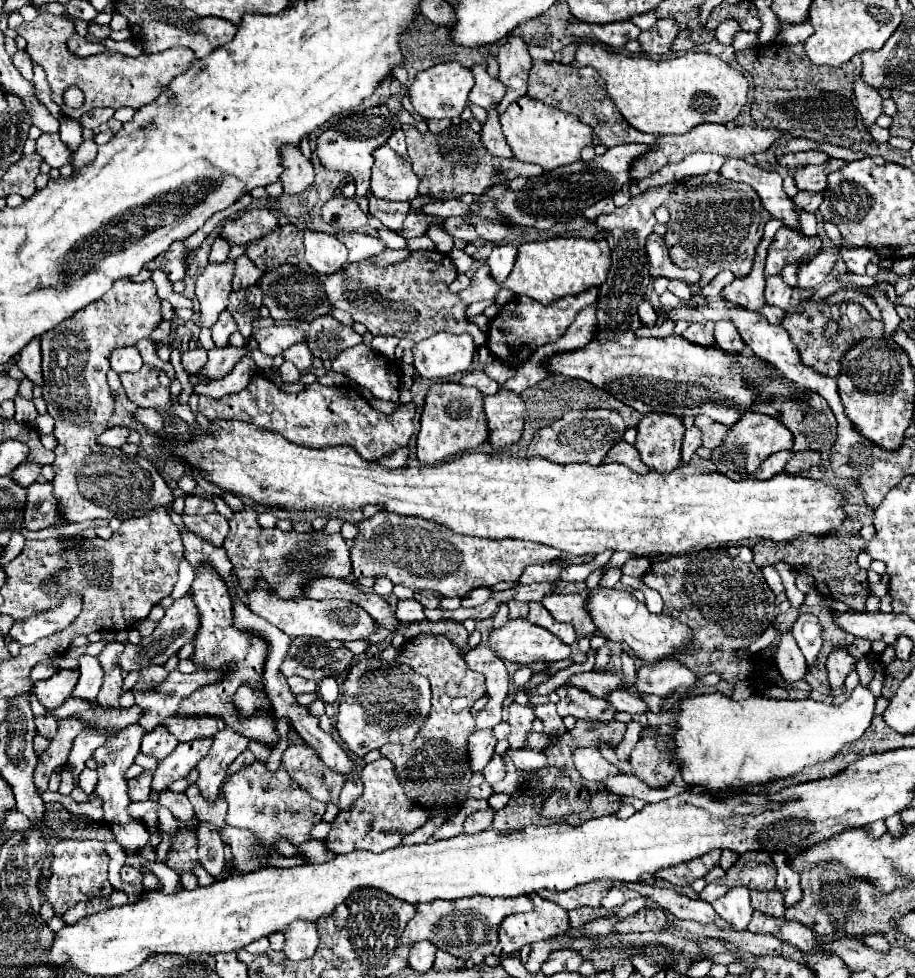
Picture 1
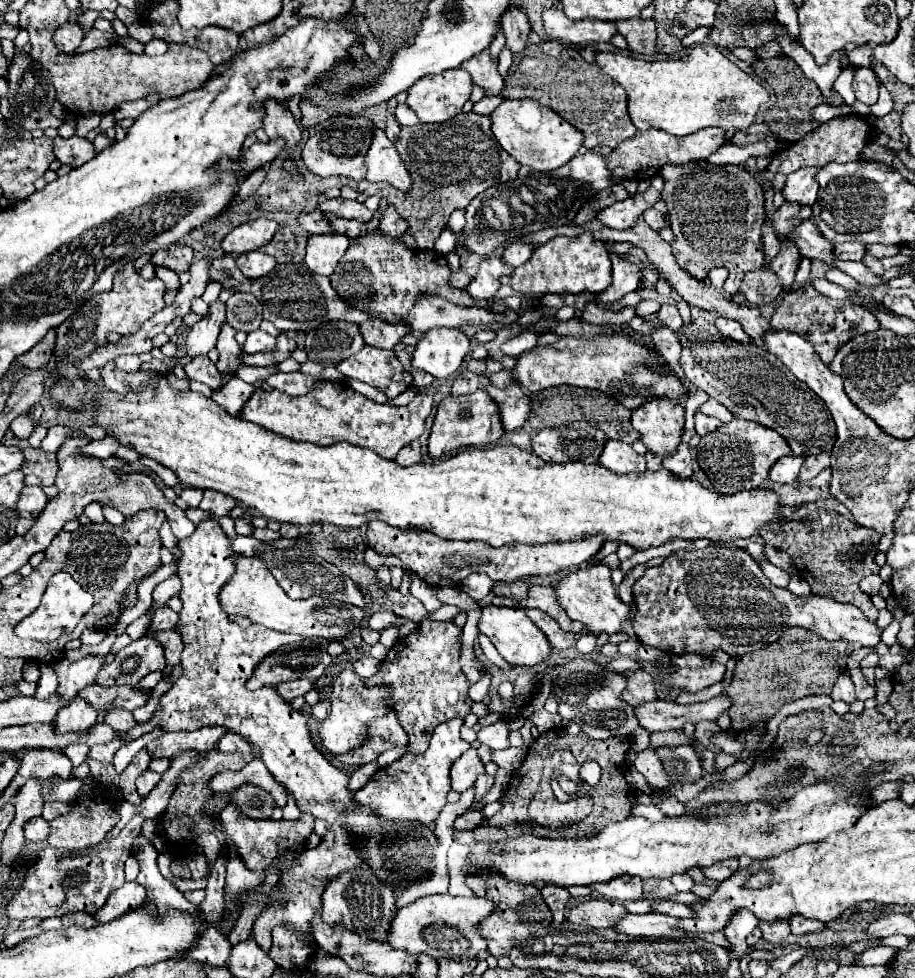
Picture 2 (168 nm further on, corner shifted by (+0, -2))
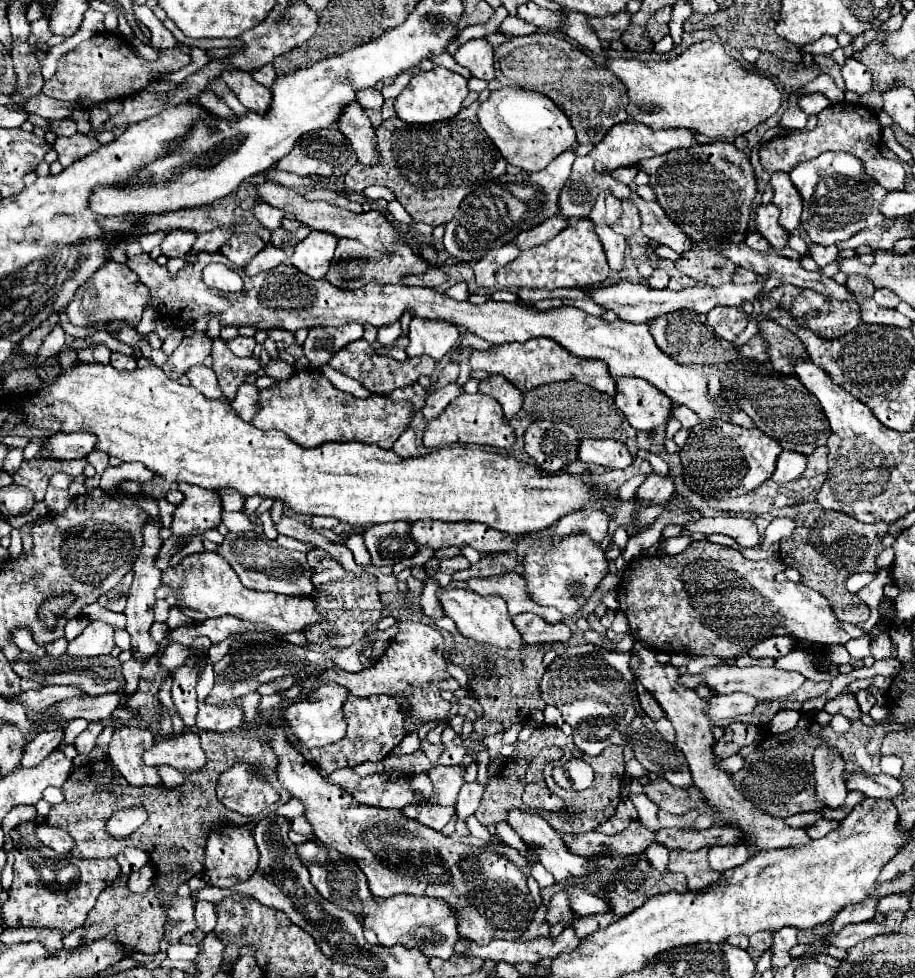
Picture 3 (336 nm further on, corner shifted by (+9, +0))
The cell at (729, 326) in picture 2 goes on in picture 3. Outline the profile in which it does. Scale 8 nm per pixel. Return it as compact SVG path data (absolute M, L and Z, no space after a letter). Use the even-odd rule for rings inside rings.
M713 308L707 312L707 322L715 330L717 336L733 342L739 332L745 330L749 316L743 312L743 308Z

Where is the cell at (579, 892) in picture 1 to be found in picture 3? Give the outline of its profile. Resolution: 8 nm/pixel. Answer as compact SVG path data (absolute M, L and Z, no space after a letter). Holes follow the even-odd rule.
M541 904L539 908L537 908L537 912L535 912L535 916L533 916L533 922L531 922L531 926L523 932L523 936L519 938L519 940L535 940L535 938L547 938L549 936L549 924L547 924L547 920L545 920L545 904Z

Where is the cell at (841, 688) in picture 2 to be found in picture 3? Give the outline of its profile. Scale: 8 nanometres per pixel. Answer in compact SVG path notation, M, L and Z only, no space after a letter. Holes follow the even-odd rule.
M853 694L837 696L837 698L829 700L829 702L825 704L825 712L829 712L831 716L843 714L843 716L849 718L851 722L855 722L855 720L861 718L861 710L859 710L859 704L857 704L857 700L855 700Z

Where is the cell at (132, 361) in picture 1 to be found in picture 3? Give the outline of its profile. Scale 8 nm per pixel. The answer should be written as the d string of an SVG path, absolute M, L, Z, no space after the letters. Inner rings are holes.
M113 352L111 354L111 366L117 368L117 370L135 370L137 368L137 358L121 354L121 352Z

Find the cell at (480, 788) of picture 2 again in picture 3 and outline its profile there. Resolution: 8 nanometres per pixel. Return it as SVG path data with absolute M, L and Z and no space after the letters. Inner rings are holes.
M477 782L463 784L463 788L461 788L461 792L459 792L459 798L457 798L457 804L455 804L457 816L459 816L461 820L465 820L465 818L469 818L471 814L477 812L479 802L481 802L481 796L483 796L483 790L485 790L485 788L483 788L481 784L477 784Z

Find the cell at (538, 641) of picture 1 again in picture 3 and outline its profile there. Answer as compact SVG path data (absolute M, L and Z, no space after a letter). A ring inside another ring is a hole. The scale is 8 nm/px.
M447 588L443 592L439 592L439 602L443 608L443 614L449 616L457 630L467 636L473 638L477 642L487 642L505 650L517 650L523 646L523 638L519 638L519 632L513 626L513 620L507 612L507 604L503 602L503 598L499 596L479 596L467 588Z

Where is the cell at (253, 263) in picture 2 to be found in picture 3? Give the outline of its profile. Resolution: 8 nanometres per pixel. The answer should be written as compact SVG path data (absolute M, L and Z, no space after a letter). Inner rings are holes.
M267 246L263 248L253 260L251 260L251 266L245 268L245 274L251 274L251 276L257 276L261 272L269 272L273 270L275 266L279 264L287 264L287 256L281 248L275 248L275 246Z

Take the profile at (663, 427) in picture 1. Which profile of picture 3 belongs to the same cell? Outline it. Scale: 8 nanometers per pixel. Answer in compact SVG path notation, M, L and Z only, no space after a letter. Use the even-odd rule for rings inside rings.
M617 378L615 404L637 430L655 430L669 422L673 402L643 378Z

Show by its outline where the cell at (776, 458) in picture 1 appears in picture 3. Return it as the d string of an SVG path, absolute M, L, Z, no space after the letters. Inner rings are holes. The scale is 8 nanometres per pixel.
M783 450L779 460L777 460L773 480L775 482L791 482L805 472L805 466L807 466L805 454L799 454L799 452L793 452L793 450Z

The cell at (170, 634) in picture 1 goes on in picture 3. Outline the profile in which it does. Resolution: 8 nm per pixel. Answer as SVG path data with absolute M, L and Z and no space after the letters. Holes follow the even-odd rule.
M21 652L19 660L11 662L11 668L21 678L31 678L41 686L73 686L85 694L107 694L111 690L119 690L125 684L125 678L121 674L121 662L115 656L95 656L95 658L75 658L61 654L57 658L45 654L45 656L33 656L29 652Z

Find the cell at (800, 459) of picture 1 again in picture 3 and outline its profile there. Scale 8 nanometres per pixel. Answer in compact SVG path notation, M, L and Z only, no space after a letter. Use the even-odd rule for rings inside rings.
M827 446L815 448L815 452L807 458L807 470L805 470L803 476L805 476L805 478L813 478L813 476L817 476L817 474L827 472L827 454L829 454Z

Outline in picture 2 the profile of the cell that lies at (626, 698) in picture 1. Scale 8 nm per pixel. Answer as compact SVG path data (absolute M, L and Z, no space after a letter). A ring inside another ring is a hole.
M652 700L644 704L634 706L636 718L640 726L644 726L650 732L660 730L680 730L684 726L680 718L680 704L668 702L668 700Z

